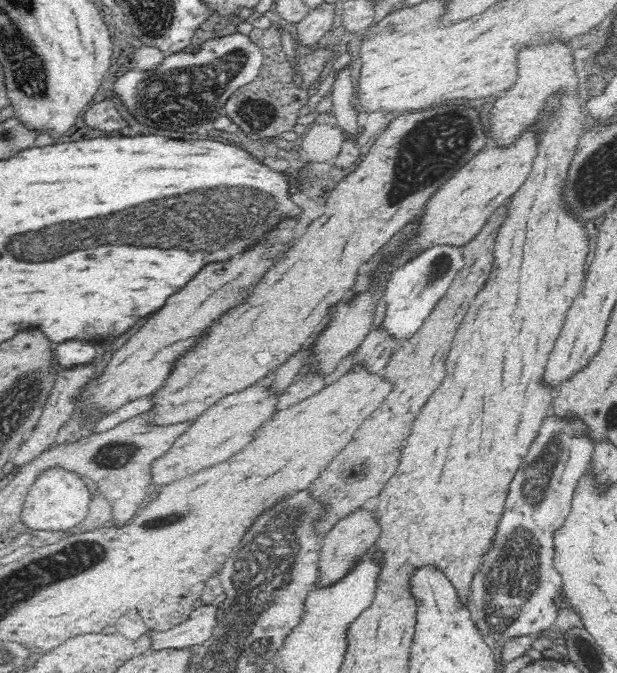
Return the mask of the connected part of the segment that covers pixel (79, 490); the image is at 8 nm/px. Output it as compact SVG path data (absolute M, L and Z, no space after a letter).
M48 468L42 472L27 492L19 518L19 528L33 533L66 531L78 526L88 514L90 492L80 476L61 468Z

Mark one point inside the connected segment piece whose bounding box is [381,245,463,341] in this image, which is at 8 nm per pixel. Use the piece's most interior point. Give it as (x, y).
(412, 291)

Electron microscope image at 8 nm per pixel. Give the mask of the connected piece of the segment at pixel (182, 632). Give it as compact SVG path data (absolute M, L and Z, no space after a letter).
M220 594L211 605L202 605L193 610L191 616L182 624L164 631L149 631L149 651L165 649L188 649L191 646L203 645L211 637L216 621L216 610L226 595Z

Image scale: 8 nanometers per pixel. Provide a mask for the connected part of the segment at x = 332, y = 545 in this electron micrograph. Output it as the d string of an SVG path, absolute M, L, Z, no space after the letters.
M357 508L339 520L332 530L321 540L322 546L319 552L319 578L317 586L330 586L335 580L342 578L353 562L365 551L368 544L374 544L380 532L378 518L370 510Z

